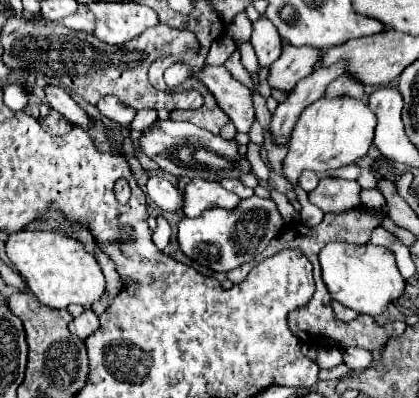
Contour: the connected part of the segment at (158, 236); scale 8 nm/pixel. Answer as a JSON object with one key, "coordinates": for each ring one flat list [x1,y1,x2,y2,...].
{"coordinates":[[163,215,157,217,157,229,153,231,153,243,159,247,159,249,165,249,167,243,169,243,169,237,171,237,171,229,169,229,169,223]]}

